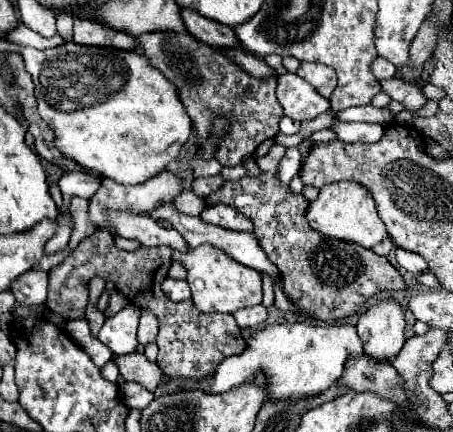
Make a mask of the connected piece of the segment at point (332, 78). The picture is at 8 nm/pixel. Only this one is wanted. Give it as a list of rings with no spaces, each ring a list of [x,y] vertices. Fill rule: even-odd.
[[[301,63],[301,67],[297,69],[297,75],[303,77],[307,83],[311,83],[323,97],[331,97],[335,85],[337,85],[337,75],[335,69],[321,65],[321,63]]]

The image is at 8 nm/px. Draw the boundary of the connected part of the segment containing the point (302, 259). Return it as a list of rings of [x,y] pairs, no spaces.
[[[273,145],[271,151],[259,159],[259,167],[263,171],[261,177],[241,177],[237,181],[225,181],[217,191],[207,195],[205,201],[207,205],[231,205],[253,221],[255,237],[261,249],[281,273],[287,299],[301,313],[307,313],[313,319],[339,321],[343,317],[355,315],[359,311],[359,305],[363,305],[375,293],[385,289],[403,289],[403,277],[385,257],[379,257],[371,249],[365,249],[357,243],[327,239],[307,225],[305,197],[293,195],[287,185],[281,185],[275,179],[275,171],[283,155],[285,147]]]

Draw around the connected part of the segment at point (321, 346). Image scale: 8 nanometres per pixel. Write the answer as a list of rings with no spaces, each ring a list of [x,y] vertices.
[[[269,325],[251,335],[243,355],[223,359],[209,377],[195,381],[205,393],[225,393],[231,387],[241,385],[241,381],[249,381],[255,371],[265,369],[269,379],[269,399],[297,399],[325,391],[345,373],[349,359],[359,359],[363,355],[363,343],[355,325]]]

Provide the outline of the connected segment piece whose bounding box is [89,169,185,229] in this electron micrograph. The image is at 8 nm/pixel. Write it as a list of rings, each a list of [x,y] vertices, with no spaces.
[[[169,169],[161,171],[157,177],[151,177],[149,181],[139,183],[139,185],[119,185],[111,179],[103,179],[97,193],[89,199],[89,223],[95,225],[95,229],[109,229],[109,217],[107,217],[109,211],[149,215],[157,207],[161,207],[165,203],[173,203],[183,193],[183,183],[185,183],[185,179],[179,173],[169,171]]]

